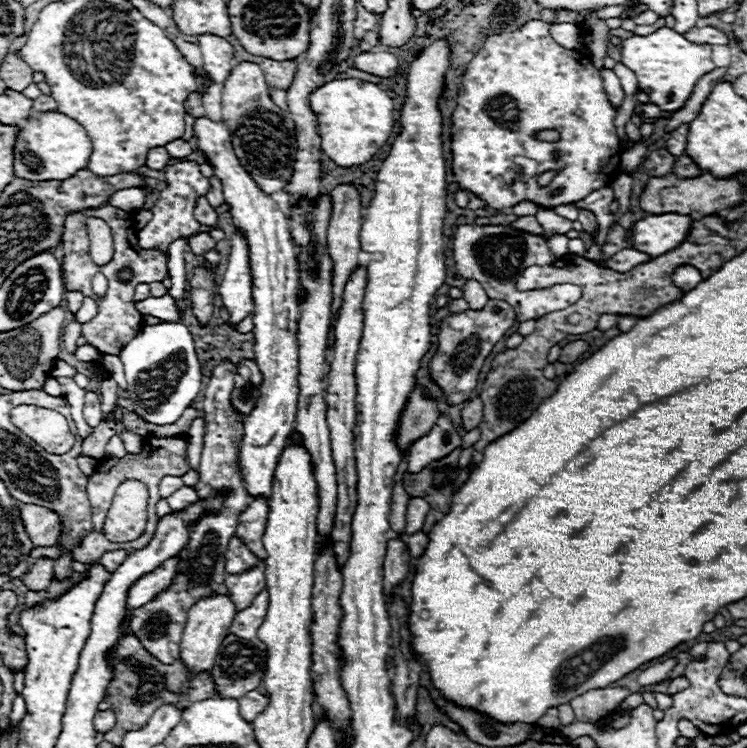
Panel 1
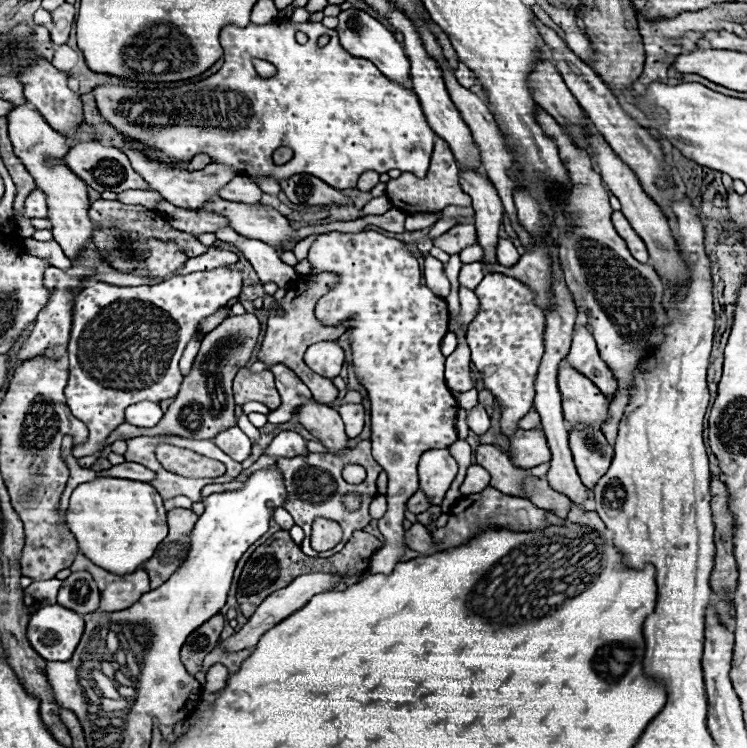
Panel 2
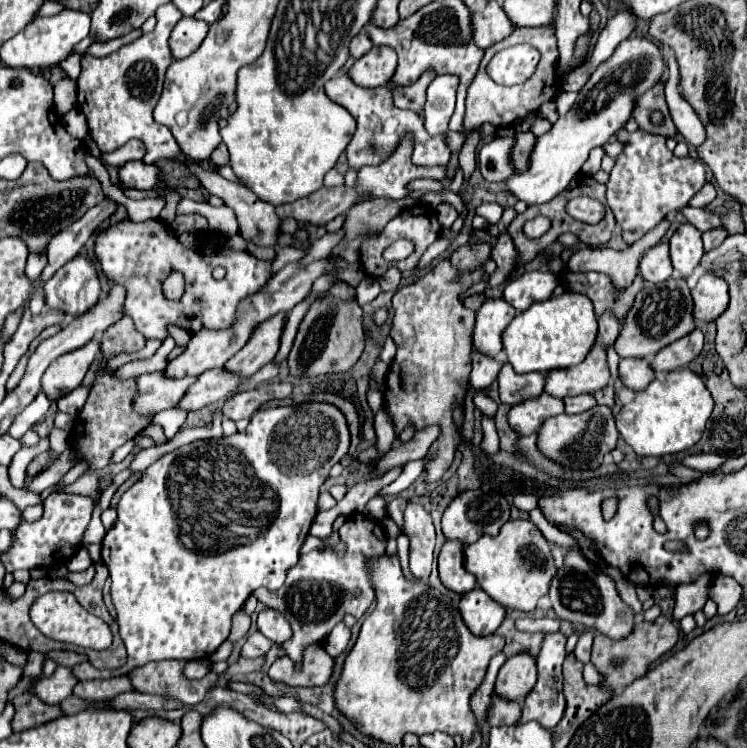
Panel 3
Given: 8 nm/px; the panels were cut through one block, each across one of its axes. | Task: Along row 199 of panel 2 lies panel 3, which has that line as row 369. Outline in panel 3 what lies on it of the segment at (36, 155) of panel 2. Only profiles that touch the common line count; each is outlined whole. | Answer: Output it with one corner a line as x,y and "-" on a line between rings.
90,340
82,348
66,352
48,366
42,376
42,392
48,396
50,402
56,402
82,384
82,378
94,362
98,350
100,344
96,340

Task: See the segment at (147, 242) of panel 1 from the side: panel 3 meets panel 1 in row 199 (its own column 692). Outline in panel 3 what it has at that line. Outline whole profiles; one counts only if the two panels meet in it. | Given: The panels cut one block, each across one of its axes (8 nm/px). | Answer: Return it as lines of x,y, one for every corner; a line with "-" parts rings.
620,130
620,136
624,136
626,146
616,158
616,164
606,182
606,198
618,226
622,228
624,242
632,246
648,230
660,224
668,212
688,206
692,196
706,184
706,176
704,164
700,160
694,160
690,156
676,158
666,148
666,138
660,134
650,134
644,130

